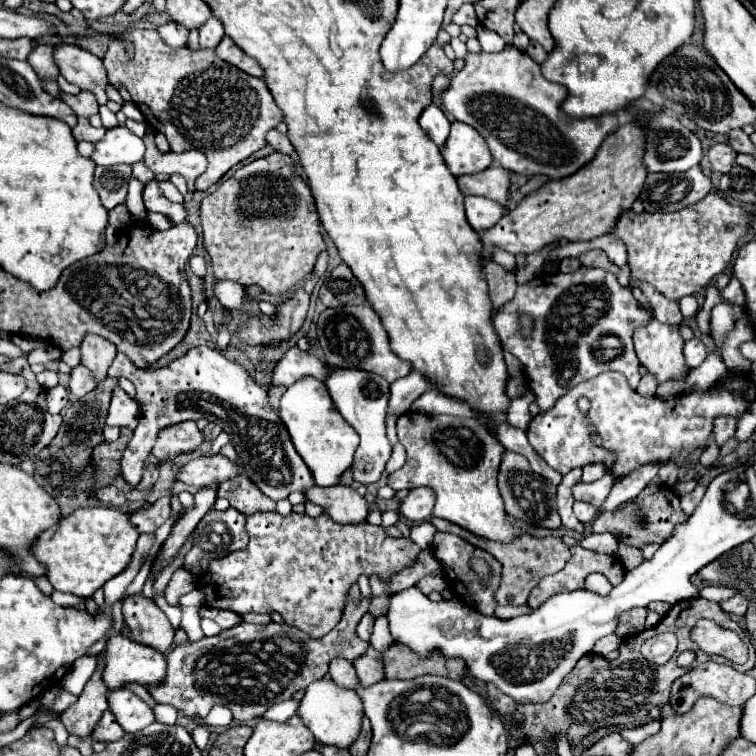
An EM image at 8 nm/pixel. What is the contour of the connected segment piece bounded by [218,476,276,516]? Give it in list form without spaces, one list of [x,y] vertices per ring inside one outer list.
[[[238,476],[230,484],[218,484],[218,496],[228,498],[230,506],[246,516],[256,514],[260,510],[276,508],[276,502],[270,500],[266,494],[262,494],[260,488],[248,476]]]

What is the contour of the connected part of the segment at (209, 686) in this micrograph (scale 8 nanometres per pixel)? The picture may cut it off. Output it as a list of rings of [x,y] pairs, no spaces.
[[[422,550],[414,562],[406,566],[406,570],[394,572],[386,580],[382,576],[370,576],[372,596],[360,596],[358,602],[348,598],[340,622],[322,638],[312,638],[286,622],[270,622],[268,626],[240,622],[234,628],[222,630],[218,636],[204,638],[200,642],[184,642],[166,654],[166,676],[158,686],[148,688],[148,692],[156,702],[174,704],[174,708],[184,712],[188,718],[196,714],[206,718],[216,704],[226,704],[238,722],[264,716],[264,712],[274,704],[290,700],[294,692],[304,690],[308,684],[322,678],[328,672],[332,658],[342,656],[352,662],[356,656],[362,656],[368,642],[358,638],[356,626],[376,596],[406,590],[438,568],[440,562],[434,558],[432,550]]]

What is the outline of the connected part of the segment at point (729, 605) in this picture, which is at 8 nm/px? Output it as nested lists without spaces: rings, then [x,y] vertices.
[[[732,596],[728,600],[720,602],[720,608],[728,614],[736,614],[736,616],[745,616],[748,608],[748,602],[744,596]]]

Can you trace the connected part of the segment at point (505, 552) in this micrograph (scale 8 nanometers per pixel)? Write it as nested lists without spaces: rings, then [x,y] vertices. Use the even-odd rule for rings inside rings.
[[[432,516],[430,518],[430,524],[434,524],[436,530],[442,530],[442,532],[450,532],[450,534],[458,534],[460,538],[468,538],[468,542],[476,548],[482,548],[486,550],[488,554],[492,554],[500,564],[502,564],[502,580],[500,580],[500,588],[496,590],[494,598],[496,598],[496,604],[498,606],[506,606],[506,604],[526,604],[526,598],[530,594],[530,590],[536,586],[536,582],[546,576],[546,574],[554,574],[558,570],[564,568],[566,560],[570,558],[570,550],[568,546],[564,546],[558,538],[554,536],[548,536],[548,538],[532,538],[528,534],[524,536],[518,536],[514,538],[512,542],[504,544],[504,542],[494,542],[494,540],[486,540],[486,538],[480,538],[464,528],[460,528],[458,524],[452,524],[448,520],[442,520],[442,518],[436,518]]]

